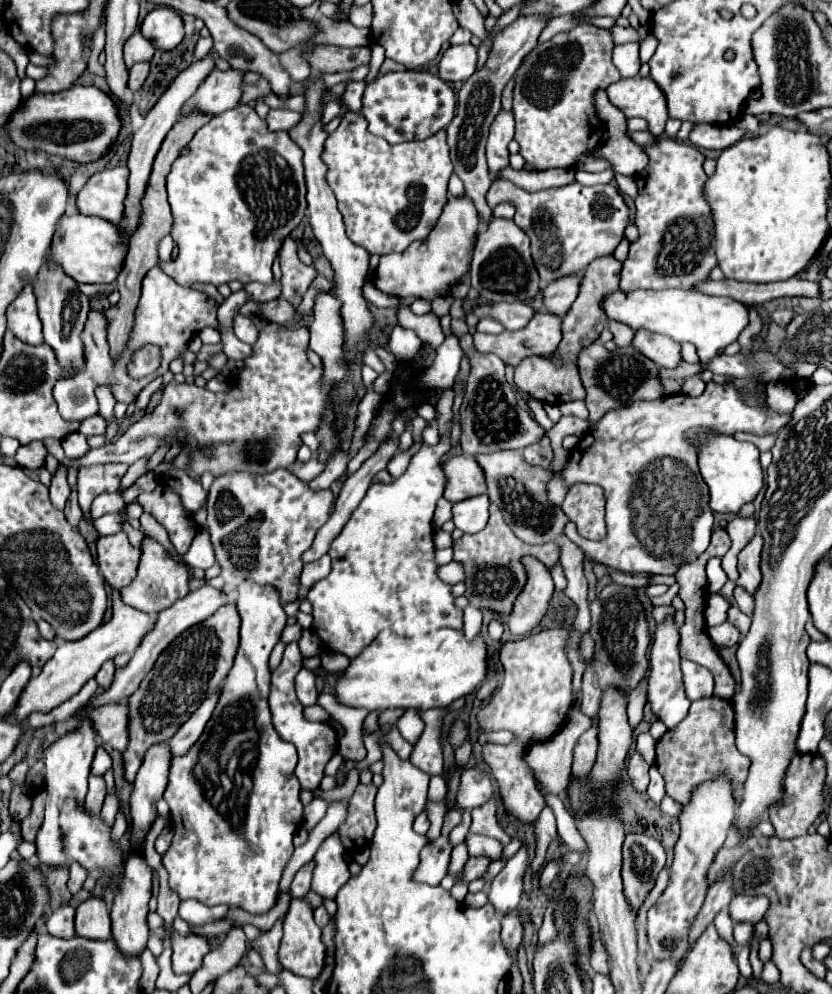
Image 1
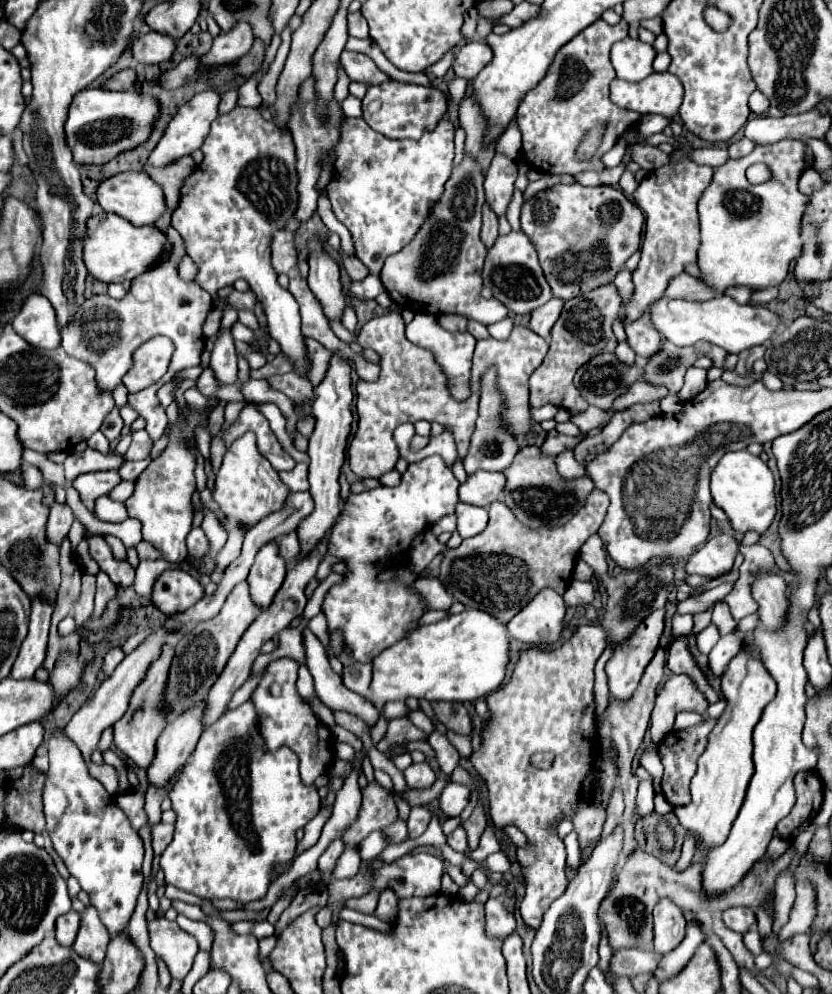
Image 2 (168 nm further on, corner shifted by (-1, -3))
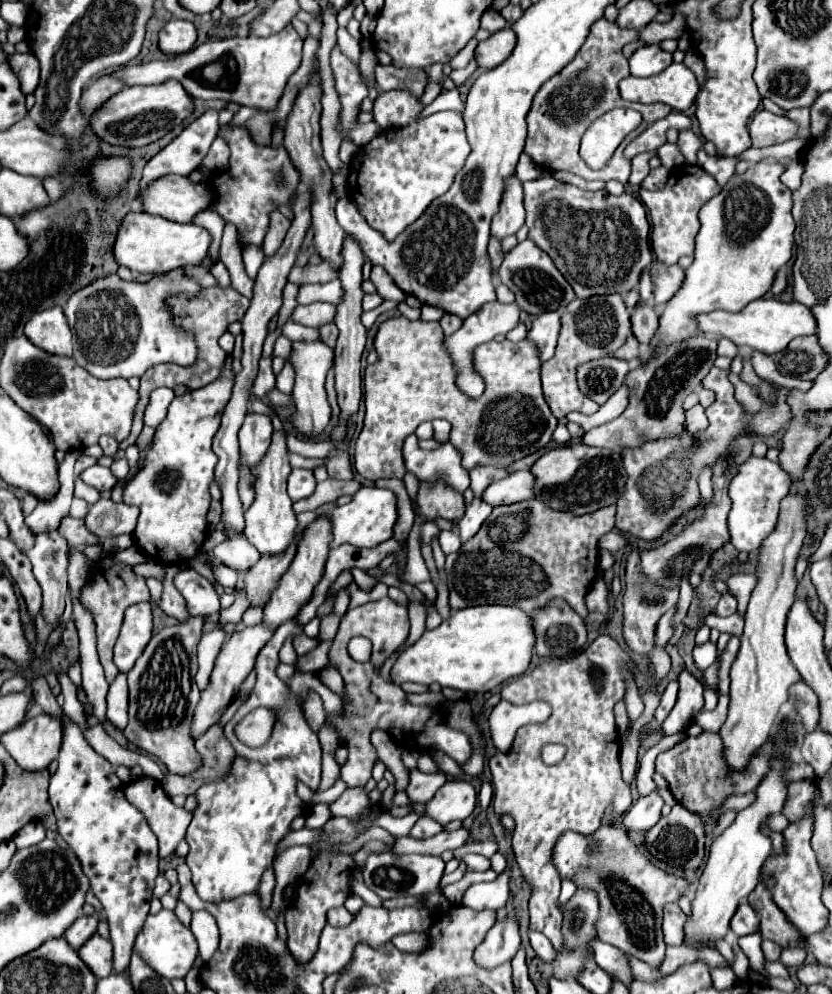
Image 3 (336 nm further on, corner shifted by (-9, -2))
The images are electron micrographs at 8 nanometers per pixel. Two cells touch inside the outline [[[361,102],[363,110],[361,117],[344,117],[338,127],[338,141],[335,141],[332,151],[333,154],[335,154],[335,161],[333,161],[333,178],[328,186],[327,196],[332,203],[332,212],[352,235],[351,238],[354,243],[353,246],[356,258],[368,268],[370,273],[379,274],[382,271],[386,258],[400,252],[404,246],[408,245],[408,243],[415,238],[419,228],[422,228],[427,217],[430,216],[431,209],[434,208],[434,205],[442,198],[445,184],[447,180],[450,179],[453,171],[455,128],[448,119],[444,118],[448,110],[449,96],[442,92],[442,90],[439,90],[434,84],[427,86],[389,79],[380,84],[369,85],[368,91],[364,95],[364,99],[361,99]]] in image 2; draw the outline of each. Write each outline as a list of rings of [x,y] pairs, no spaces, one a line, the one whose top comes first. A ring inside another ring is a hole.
[[[389,79],[380,84],[369,85],[361,102],[361,117],[374,131],[391,140],[419,140],[425,132],[434,130],[445,119],[449,96],[434,84],[427,86]]]
[[[344,117],[339,127],[338,141],[333,146],[333,178],[327,189],[332,212],[350,231],[356,258],[370,273],[379,274],[388,256],[397,254],[415,238],[425,224],[431,209],[443,196],[443,189],[453,171],[454,126],[443,119],[419,140],[391,140],[366,124],[362,117]]]

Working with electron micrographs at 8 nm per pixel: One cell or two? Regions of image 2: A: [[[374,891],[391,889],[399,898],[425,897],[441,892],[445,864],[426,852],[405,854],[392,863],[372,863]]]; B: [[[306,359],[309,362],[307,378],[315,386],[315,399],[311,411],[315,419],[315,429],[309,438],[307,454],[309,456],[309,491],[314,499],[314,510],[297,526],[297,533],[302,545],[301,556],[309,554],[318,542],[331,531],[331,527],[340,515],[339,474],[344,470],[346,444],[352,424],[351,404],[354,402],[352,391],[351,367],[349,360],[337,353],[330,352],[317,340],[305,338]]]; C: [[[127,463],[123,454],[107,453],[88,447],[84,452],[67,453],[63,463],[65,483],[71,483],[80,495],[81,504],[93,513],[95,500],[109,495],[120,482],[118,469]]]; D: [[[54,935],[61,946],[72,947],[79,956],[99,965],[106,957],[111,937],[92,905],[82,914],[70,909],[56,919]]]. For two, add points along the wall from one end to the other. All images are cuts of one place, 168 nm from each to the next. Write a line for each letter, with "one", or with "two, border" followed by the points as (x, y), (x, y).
A: one
B: two, border (333, 353), (329, 357), (322, 379), (315, 387)
C: two, border (116, 471), (109, 469), (87, 471), (78, 475), (71, 483)
D: two, border (81, 914), (75, 940), (70, 946)

